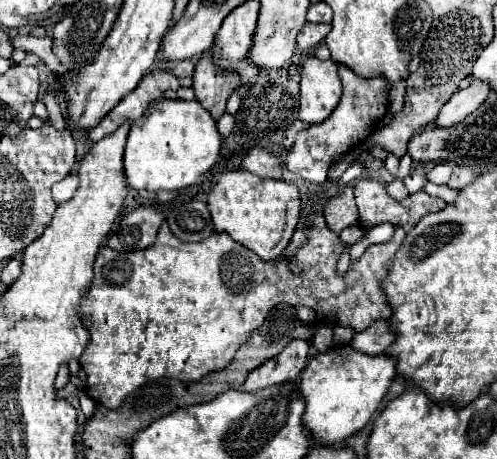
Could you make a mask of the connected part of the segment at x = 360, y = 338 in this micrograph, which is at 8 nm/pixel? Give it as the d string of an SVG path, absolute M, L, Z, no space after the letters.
M374 321L368 329L356 333L350 341L350 347L364 355L380 355L384 349L388 349L394 341L394 333L390 331L388 321Z

